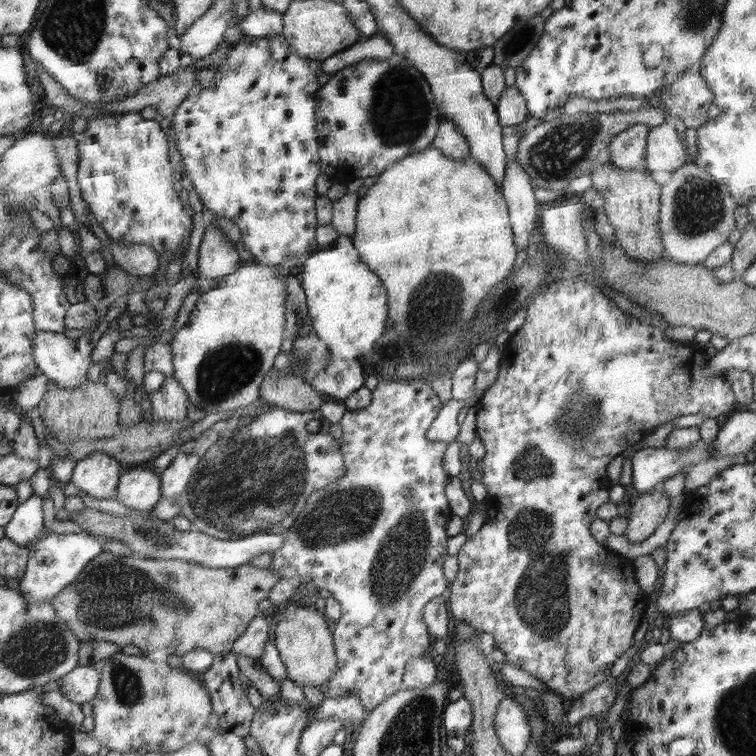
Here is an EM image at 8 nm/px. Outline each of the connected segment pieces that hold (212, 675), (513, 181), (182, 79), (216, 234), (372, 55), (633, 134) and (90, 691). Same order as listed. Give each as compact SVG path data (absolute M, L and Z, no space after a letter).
M233 651L215 655L212 666L206 672L199 675L211 695L211 704L214 705L216 716L218 716L219 726L224 731L233 732L237 736L250 735L251 721L255 716L255 709L244 694L242 680L239 673L239 659Z
M516 153L512 154L512 162L508 164L507 176L502 182L502 192L510 206L515 243L519 244L521 250L527 250L528 236L536 227L541 209L535 200L534 189L530 175L516 161Z
M193 65L181 67L172 74L160 75L156 82L148 83L148 86L127 99L94 104L82 101L82 104L100 108L100 112L116 112L118 115L140 113L146 106L153 106L158 114L172 120L178 106L188 96L188 91L198 83L197 74Z
M213 224L206 227L199 251L198 277L201 279L222 278L238 269L241 260L238 250Z
M379 33L371 37L363 37L354 46L323 60L323 69L325 73L332 75L348 66L358 64L360 60L384 60L394 53L394 46Z
M638 123L632 124L624 132L616 134L608 144L608 165L630 169L644 169L646 166L646 142L651 127Z
M78 666L67 676L61 678L61 692L66 698L77 705L92 702L99 694L102 683L100 672L93 666Z

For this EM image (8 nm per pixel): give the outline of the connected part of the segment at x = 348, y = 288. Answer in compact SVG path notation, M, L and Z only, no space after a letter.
M340 235L327 248L312 253L297 274L306 295L313 334L326 342L334 358L360 362L360 357L382 336L388 306L382 282L359 256L355 243L350 237Z

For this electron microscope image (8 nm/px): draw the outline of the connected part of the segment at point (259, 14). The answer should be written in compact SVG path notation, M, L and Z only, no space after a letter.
M261 7L248 11L244 17L238 19L238 24L236 24L236 13L232 13L232 26L237 26L245 35L260 38L272 37L282 32L283 18L284 13Z

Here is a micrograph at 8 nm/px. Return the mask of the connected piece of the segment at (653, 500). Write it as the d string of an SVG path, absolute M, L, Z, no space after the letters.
M662 487L643 493L633 505L623 535L630 542L650 539L671 512L671 497Z

